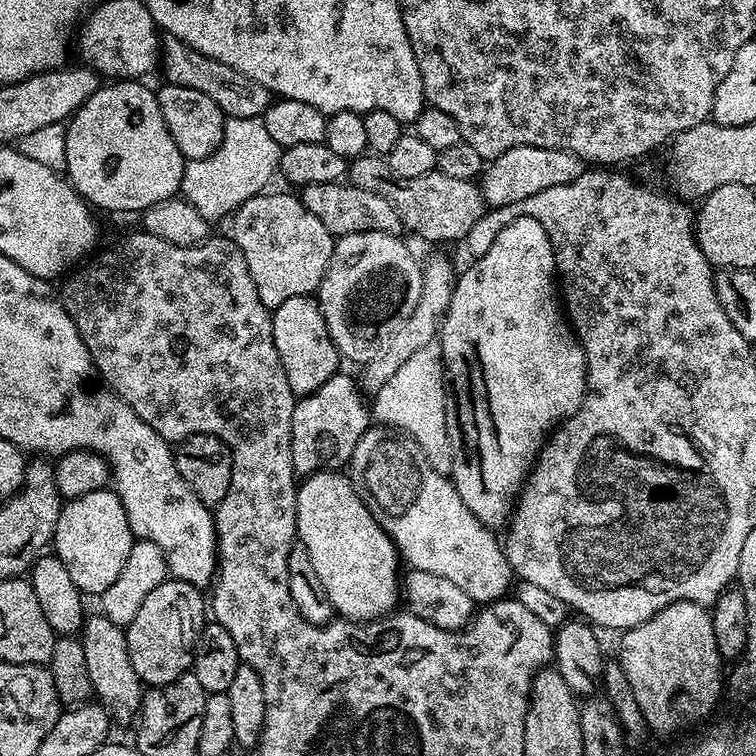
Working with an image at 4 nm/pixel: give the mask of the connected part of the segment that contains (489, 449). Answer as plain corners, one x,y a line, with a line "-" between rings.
529,216
514,218
514,222
510,222
510,226
506,226
502,234
498,234
498,238
494,238
494,246
490,246
486,254
475,257
471,263
472,265
465,272
461,271
456,277
454,294
450,298
448,312
444,316
443,325
438,333
444,355
446,426
452,447
450,479
455,484
462,502
466,502
470,514
474,514
474,518
478,518
478,522
482,522
488,528
500,530
509,523
520,495
520,489
524,487
524,482
528,479
528,474
532,471
532,465
536,463
536,457
539,456
540,449
544,447
545,440
548,439
553,429
563,424
582,406
584,392
588,389
588,367
586,366
586,354
582,350
580,341
576,339
576,333
572,331
571,323
566,319
562,300
558,295
556,259
550,238
546,230
542,230
542,222

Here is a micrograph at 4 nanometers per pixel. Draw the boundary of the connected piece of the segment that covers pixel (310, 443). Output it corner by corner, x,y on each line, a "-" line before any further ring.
337,374
322,382
318,390
297,399
290,426
290,454
297,477
307,478
313,472
340,470
347,465
354,446
370,427
370,404
360,396
362,389
353,377
351,380

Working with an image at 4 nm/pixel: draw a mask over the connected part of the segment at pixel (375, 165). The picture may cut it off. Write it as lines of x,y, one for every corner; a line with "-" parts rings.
375,154
356,157
348,165
347,183
358,186
358,190
370,190
378,198
386,198
398,218
402,218
405,229
424,240
463,241
466,234
474,227
474,222
482,218
486,211
484,196
476,180
450,178
441,172
422,174
418,178
398,178
390,170
387,159

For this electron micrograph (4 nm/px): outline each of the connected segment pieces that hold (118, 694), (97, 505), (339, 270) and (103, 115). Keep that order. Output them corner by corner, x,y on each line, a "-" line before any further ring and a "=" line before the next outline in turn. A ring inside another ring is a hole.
103,614
89,615
85,619
78,639
85,651
86,668
89,671
93,695
109,712
109,717
126,724
140,711
144,685
129,660
128,638
125,629
119,628
=
108,488
67,501
60,509
56,533
52,535
54,554
62,566
66,566
74,586
78,586
81,594
92,595
92,598
99,598
103,592
110,590
126,558
130,558
133,543
130,522
126,522
126,510
122,510
122,502
115,491
=
359,232
358,234
341,236
336,240
332,257
326,266
326,274
322,278
318,289
318,299
322,314
326,318
326,330
330,330
330,338
345,361
357,360
357,365
363,366
367,360
374,358
374,354
380,349
384,338
392,333
394,329
397,329
402,322
406,322
406,318
410,318
410,314
414,314
414,306
418,306
418,294
422,294
422,274
420,273
422,264
419,259
416,261
415,254
402,241
403,239
400,236
391,236
381,232
=
136,78
105,83
93,96
86,98
86,102
67,121
64,129
66,166
63,171
76,193
97,209
140,214
145,208
171,200
180,192
186,161
174,138
170,138
170,130
166,130
155,91
144,84
147,83

